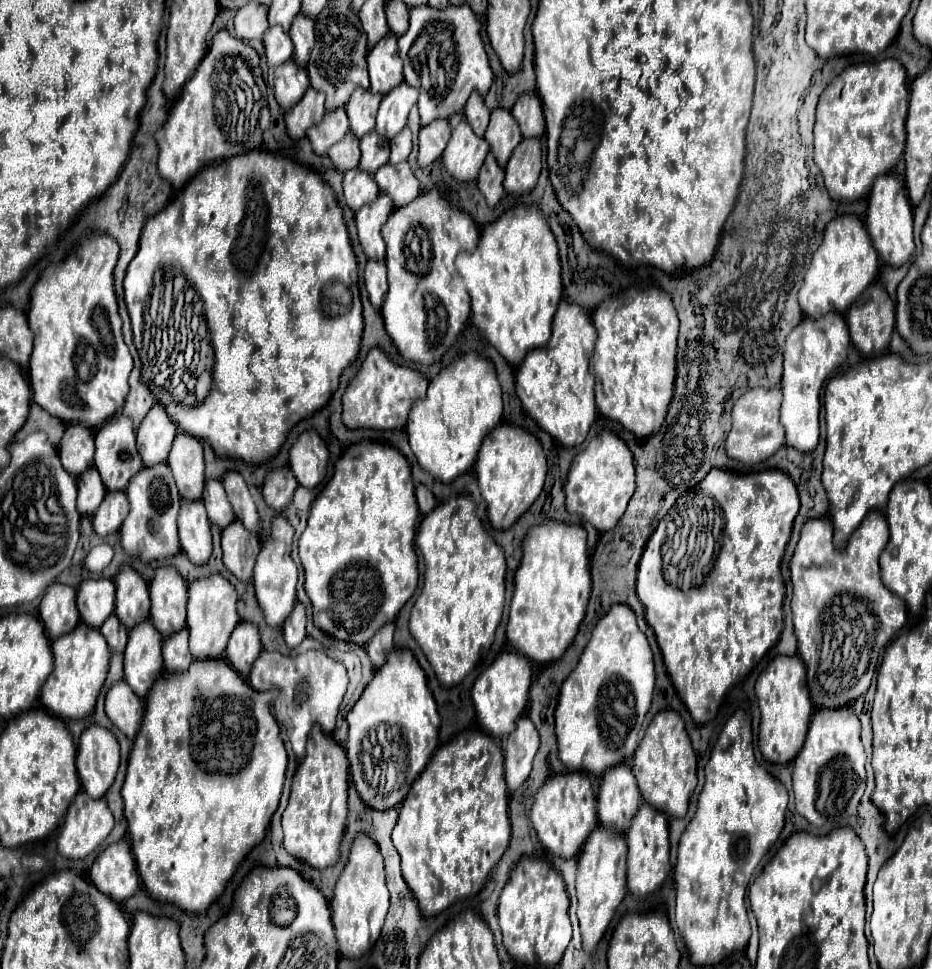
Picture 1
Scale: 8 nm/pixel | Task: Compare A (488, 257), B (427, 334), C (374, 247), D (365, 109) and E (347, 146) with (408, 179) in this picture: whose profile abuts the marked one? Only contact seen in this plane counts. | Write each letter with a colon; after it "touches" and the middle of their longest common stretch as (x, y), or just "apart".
A: apart
B: touches (409, 203)
C: touches (390, 197)
D: apart
E: apart

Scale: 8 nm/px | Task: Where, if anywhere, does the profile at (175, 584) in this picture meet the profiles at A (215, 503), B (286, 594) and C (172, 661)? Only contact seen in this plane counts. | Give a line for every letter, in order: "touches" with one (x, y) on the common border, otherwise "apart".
A: apart
B: apart
C: touches (175, 633)

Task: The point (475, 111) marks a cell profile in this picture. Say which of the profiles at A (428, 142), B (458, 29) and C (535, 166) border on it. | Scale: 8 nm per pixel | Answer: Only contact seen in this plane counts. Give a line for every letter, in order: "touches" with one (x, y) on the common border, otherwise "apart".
A: apart
B: touches (469, 97)
C: apart

